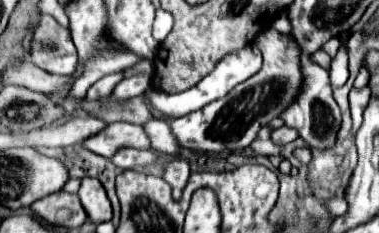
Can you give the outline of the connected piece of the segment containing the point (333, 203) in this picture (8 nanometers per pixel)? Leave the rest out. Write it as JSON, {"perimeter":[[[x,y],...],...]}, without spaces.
{"perimeter":[[[332,198],[327,199],[323,205],[325,205],[325,209],[331,213],[331,215],[343,215],[345,211],[347,211],[347,202],[344,198]]]}

